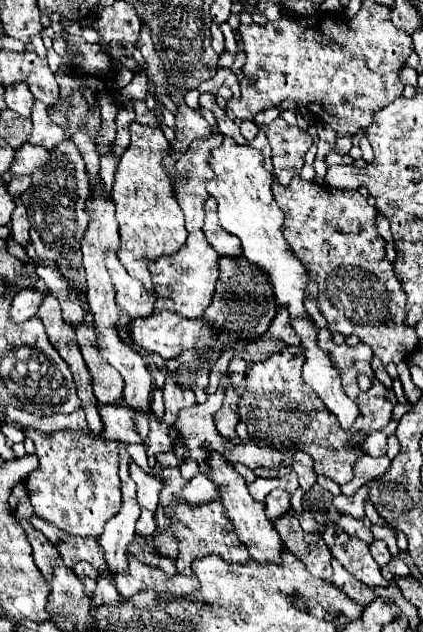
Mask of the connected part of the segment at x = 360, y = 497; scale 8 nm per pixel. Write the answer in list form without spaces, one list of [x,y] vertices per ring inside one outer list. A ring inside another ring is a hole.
[[[362,486],[354,496],[344,496],[344,494],[340,494],[340,496],[336,496],[334,498],[334,506],[338,508],[338,512],[342,512],[342,514],[348,514],[348,516],[352,516],[352,518],[356,518],[356,520],[362,520],[364,518],[364,500],[368,498],[368,486]]]

